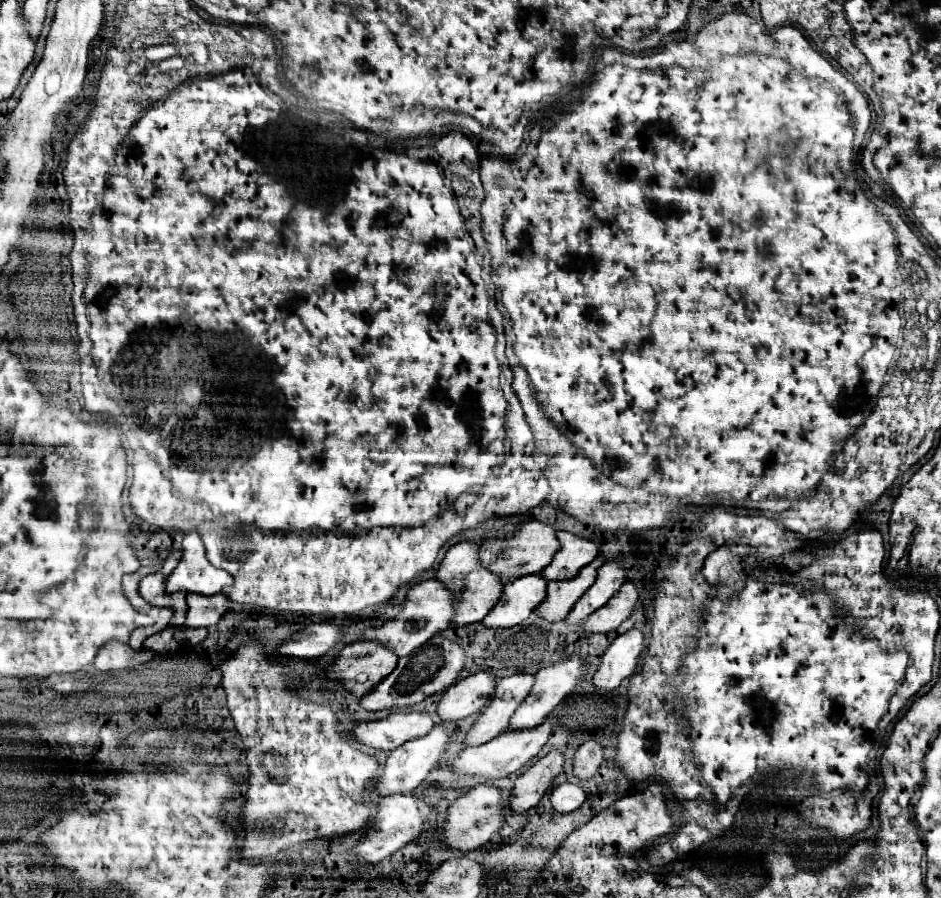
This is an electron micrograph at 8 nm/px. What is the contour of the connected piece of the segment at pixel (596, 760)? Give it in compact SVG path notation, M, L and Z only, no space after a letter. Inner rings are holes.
M596 740L584 742L574 756L574 774L578 778L592 778L602 764L602 746Z

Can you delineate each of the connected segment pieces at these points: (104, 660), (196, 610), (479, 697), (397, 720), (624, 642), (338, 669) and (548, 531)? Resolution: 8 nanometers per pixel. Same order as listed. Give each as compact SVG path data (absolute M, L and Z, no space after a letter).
M114 640L102 646L102 650L98 650L94 658L94 666L104 672L118 670L118 668L130 668L130 660L132 660L132 648L124 642Z
M188 594L188 612L186 612L186 626L214 626L218 618L230 608L228 598L224 594L202 596L202 594Z
M476 672L450 686L440 704L438 714L442 720L458 720L468 714L476 714L486 706L486 700L494 694L496 678L490 672Z
M394 712L388 718L362 722L354 728L356 738L376 750L396 750L408 740L426 736L438 718L426 712Z
M636 628L620 634L604 652L602 664L594 674L594 686L614 690L622 680L630 678L638 668L638 658L644 650L644 634Z
M360 640L342 648L332 660L326 676L342 680L344 688L360 698L386 678L396 662L398 656L380 642Z
M524 520L514 524L514 532L508 538L486 538L480 548L482 564L506 578L520 578L526 574L538 574L542 572L554 558L554 554L560 550L560 542L556 536L556 528L540 522L540 520Z

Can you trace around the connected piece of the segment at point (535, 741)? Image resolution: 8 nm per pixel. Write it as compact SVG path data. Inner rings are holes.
M554 714L546 716L546 722L542 726L536 726L532 730L506 730L498 734L498 738L482 744L482 746L466 746L462 754L456 758L454 768L464 774L480 774L484 782L492 782L496 778L510 776L512 772L520 770L528 760L538 756L542 746L548 742L548 736L552 734L552 718Z

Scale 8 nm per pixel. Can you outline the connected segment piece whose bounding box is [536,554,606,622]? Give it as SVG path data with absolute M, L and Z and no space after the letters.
M600 554L594 562L584 566L576 578L564 582L548 582L548 594L544 602L536 608L536 612L544 616L548 622L562 620L572 610L576 600L596 582L596 572L604 562L606 558Z

